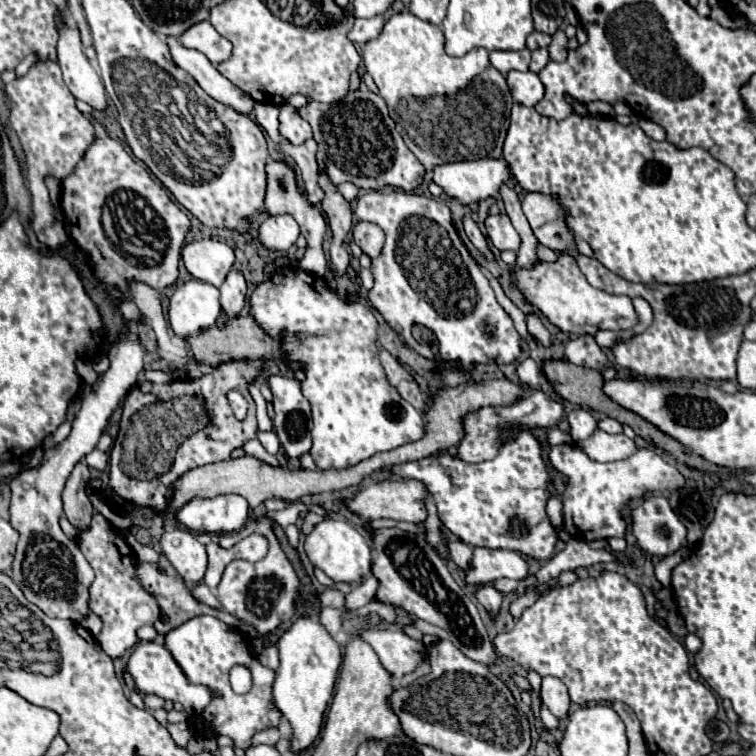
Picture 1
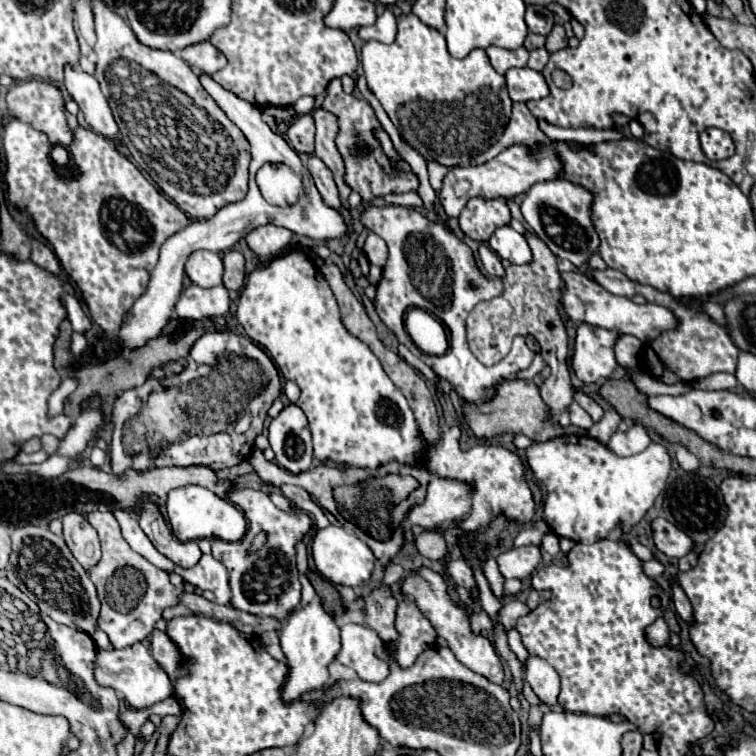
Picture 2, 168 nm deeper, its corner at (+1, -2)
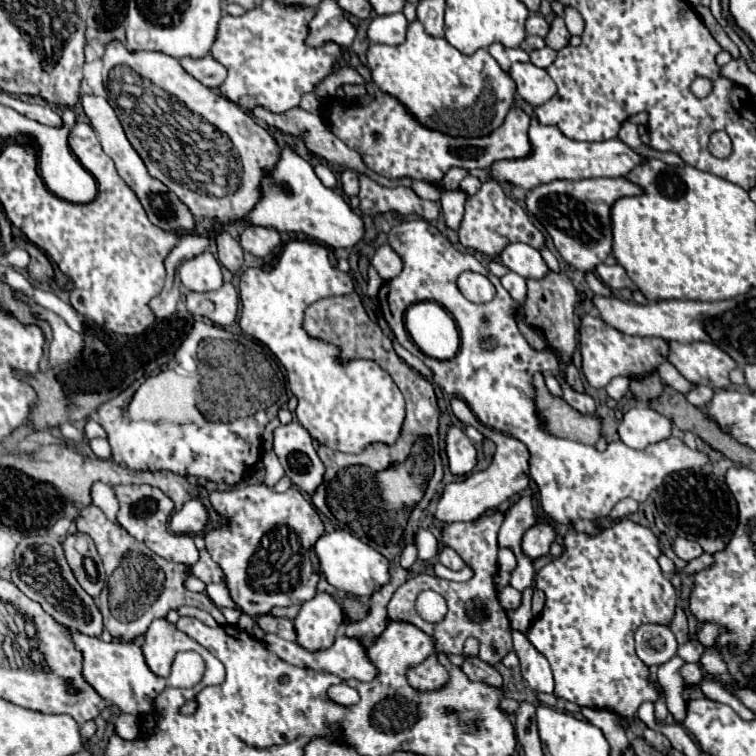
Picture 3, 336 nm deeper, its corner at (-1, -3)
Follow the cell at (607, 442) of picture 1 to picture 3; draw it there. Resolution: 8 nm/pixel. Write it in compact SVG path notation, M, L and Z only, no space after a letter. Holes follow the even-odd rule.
M642 403L624 413L618 427L620 439L632 449L646 449L652 443L668 439L670 431L672 421Z

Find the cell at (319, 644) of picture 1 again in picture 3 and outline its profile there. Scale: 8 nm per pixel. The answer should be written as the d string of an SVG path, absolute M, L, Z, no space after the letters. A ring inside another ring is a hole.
M316 593L310 601L302 603L294 627L298 643L308 651L328 649L344 621L344 611L340 603L328 593Z

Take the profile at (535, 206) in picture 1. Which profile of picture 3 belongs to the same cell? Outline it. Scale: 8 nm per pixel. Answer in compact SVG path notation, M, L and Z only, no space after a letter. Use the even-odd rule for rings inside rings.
M626 177L616 179L580 179L580 181L552 181L532 189L526 197L528 211L546 227L554 239L562 259L578 271L592 271L598 263L604 263L612 251L612 221L610 209L614 201L628 195L640 195L642 187L634 185Z

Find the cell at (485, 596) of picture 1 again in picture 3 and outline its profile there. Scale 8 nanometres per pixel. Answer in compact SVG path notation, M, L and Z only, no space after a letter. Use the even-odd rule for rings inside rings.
M442 547L438 551L438 561L442 565L446 565L448 569L454 569L454 571L460 571L464 567L464 561L460 559L460 555L454 549L450 549L450 547Z

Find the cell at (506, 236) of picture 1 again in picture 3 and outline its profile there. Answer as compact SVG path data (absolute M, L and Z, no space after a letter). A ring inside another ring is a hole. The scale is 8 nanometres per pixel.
M512 243L512 245L508 245L502 251L500 261L510 271L518 273L524 279L542 279L550 271L548 265L544 263L540 251L530 247L530 245L526 245L526 243Z

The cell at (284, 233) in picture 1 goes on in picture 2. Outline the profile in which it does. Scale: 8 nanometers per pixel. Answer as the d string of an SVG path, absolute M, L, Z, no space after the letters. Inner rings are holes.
M264 224L256 230L252 230L246 236L246 242L256 256L274 258L290 248L292 236L294 236L294 232L290 232L288 228L282 228L276 224Z

